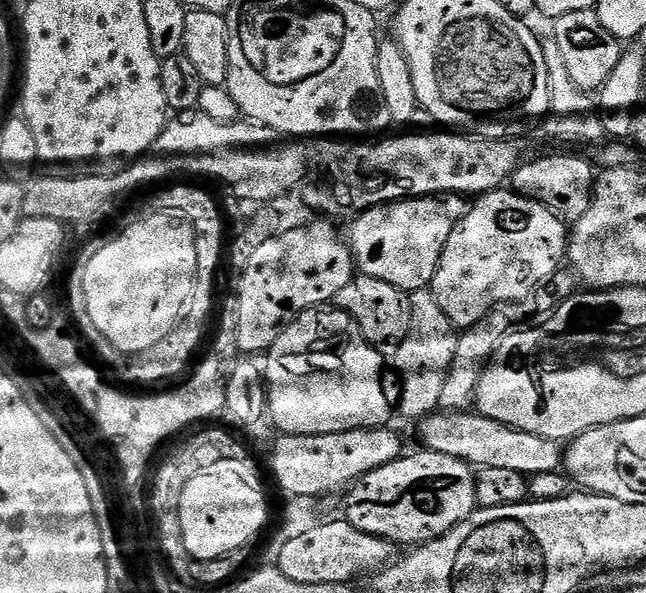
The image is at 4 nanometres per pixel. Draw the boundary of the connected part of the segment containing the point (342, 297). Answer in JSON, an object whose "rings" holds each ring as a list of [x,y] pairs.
{"rings":[[[353,275],[352,280],[338,290],[334,304],[341,312],[354,318],[366,342],[370,342],[370,346],[377,348],[385,358],[395,357],[402,342],[406,342],[406,334],[410,334],[412,297],[398,286],[390,286],[390,282],[382,282],[382,278]]]}

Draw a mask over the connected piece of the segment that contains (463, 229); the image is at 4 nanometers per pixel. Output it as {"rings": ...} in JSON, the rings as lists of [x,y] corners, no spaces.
{"rings":[[[515,190],[475,197],[454,226],[430,285],[442,314],[463,330],[474,326],[492,308],[511,305],[511,300],[527,301],[538,282],[550,278],[565,263],[569,235],[565,221]]]}

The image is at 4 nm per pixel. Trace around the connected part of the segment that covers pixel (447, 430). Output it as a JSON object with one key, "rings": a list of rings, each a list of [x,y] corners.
{"rings":[[[437,410],[423,417],[418,427],[420,427],[420,440],[424,443],[421,445],[427,451],[450,454],[450,458],[464,460],[480,470],[497,467],[516,470],[518,474],[531,478],[538,474],[557,471],[562,464],[561,441],[511,428],[472,410],[466,412]]]}

